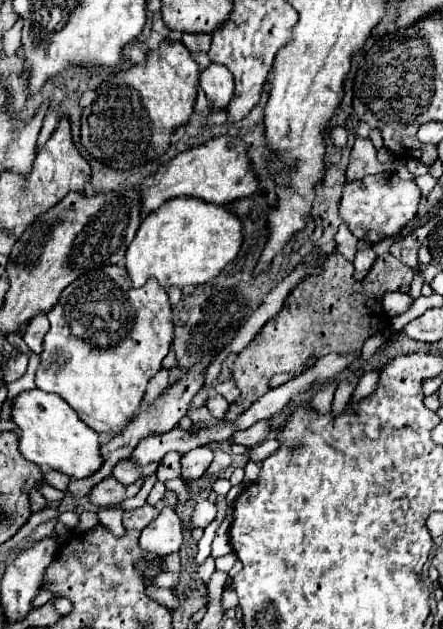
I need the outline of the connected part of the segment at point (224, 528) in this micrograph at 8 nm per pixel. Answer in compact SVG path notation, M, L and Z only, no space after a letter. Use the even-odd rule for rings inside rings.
M224 518L224 520L222 520L222 524L218 526L218 532L216 532L214 542L212 542L212 546L216 546L216 550L212 550L214 558L218 558L218 556L224 556L224 554L232 552L230 542L228 542L228 528L230 528L230 522L232 522L232 518Z

